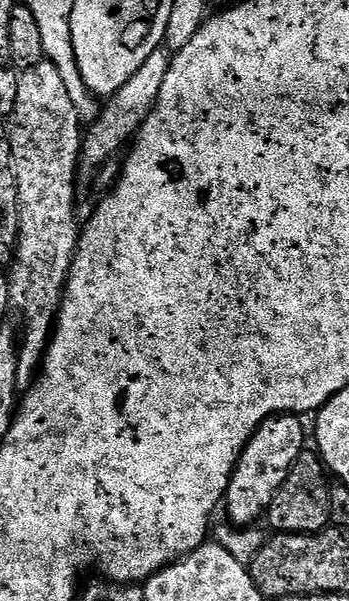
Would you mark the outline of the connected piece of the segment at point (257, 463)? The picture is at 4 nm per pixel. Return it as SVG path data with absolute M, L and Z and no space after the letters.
M274 415L253 433L252 440L244 447L226 496L228 519L237 528L251 528L265 518L274 493L282 489L282 481L286 481L294 461L298 461L300 452L305 450L304 427L300 423L303 422L295 415Z

